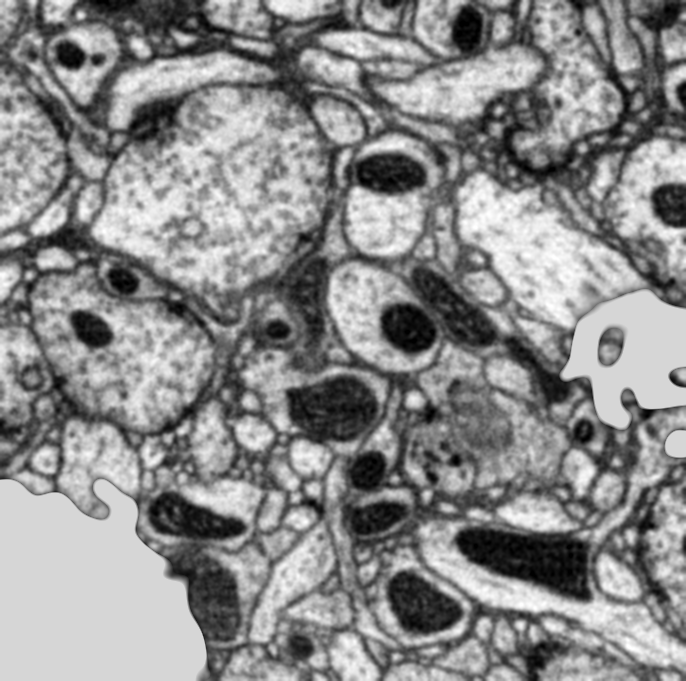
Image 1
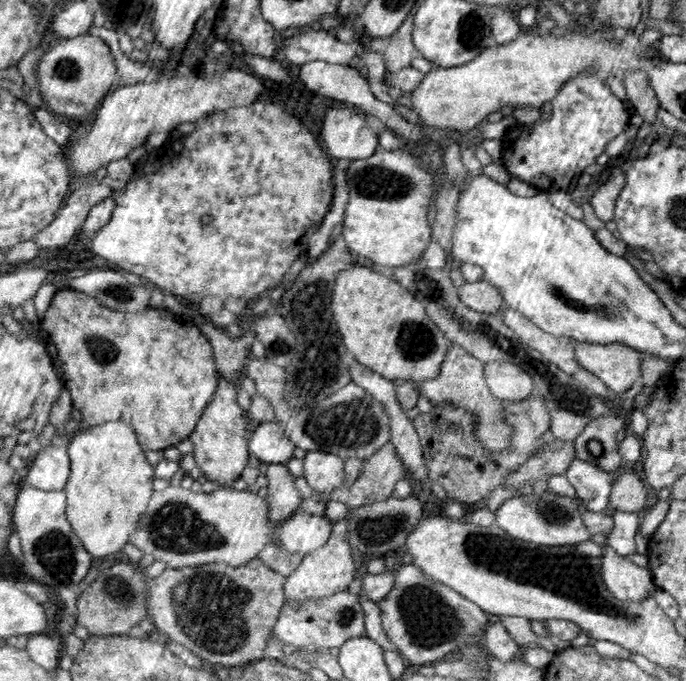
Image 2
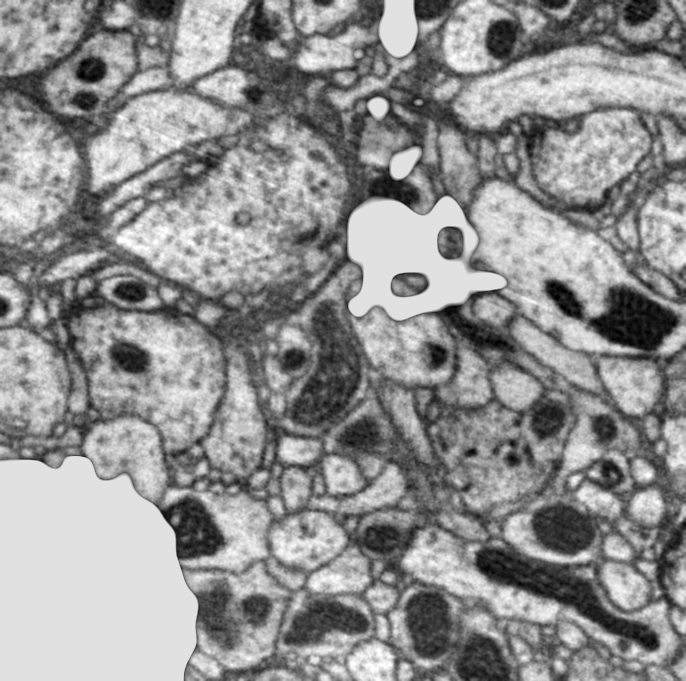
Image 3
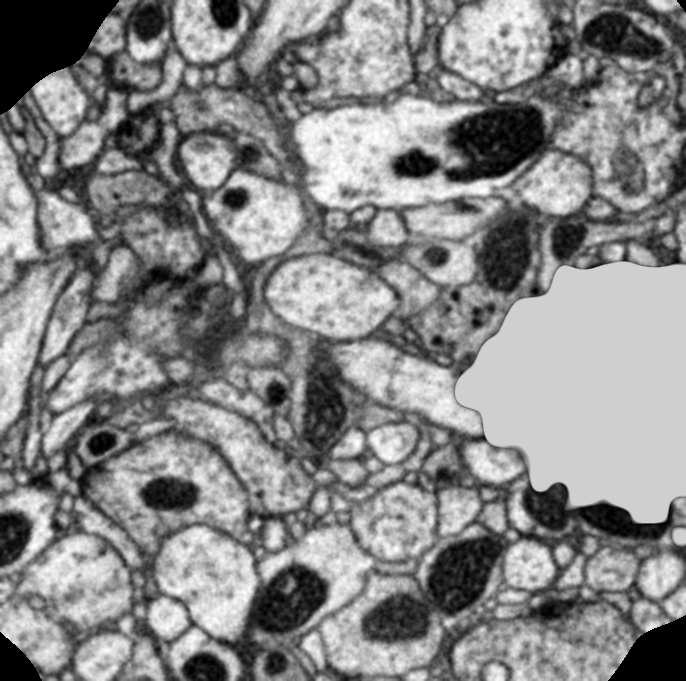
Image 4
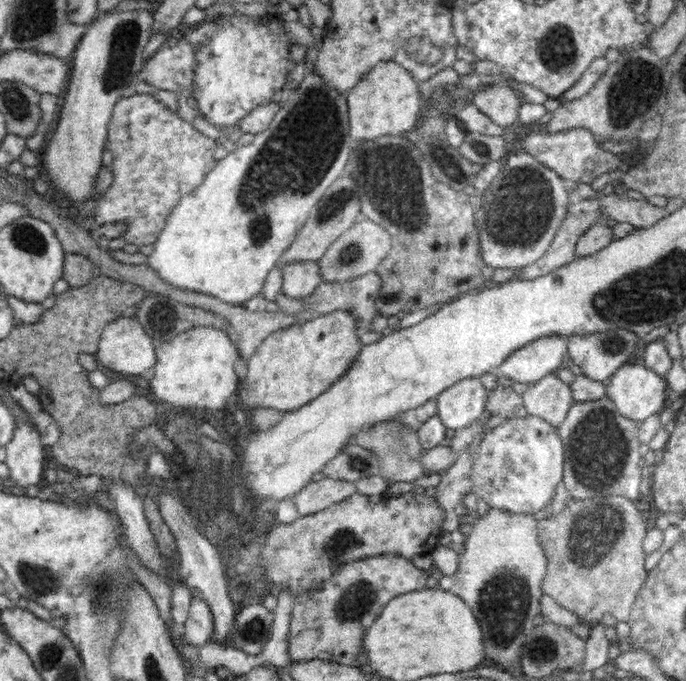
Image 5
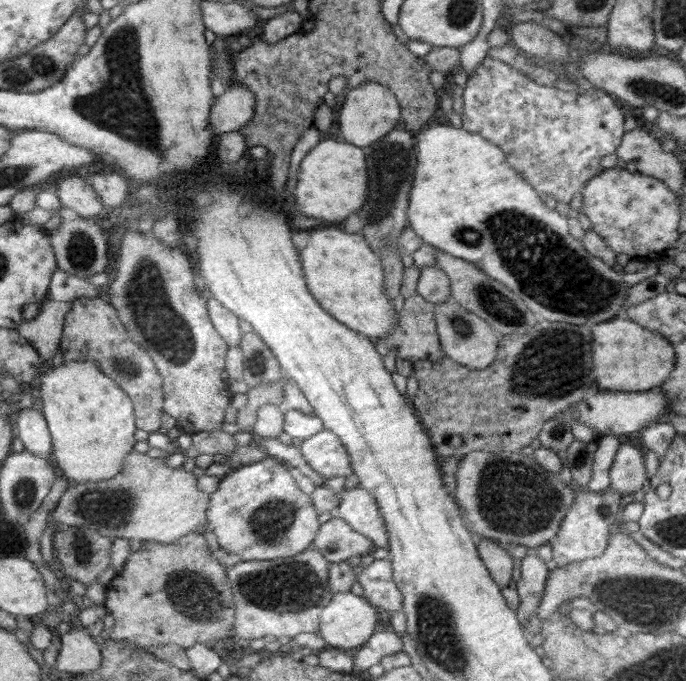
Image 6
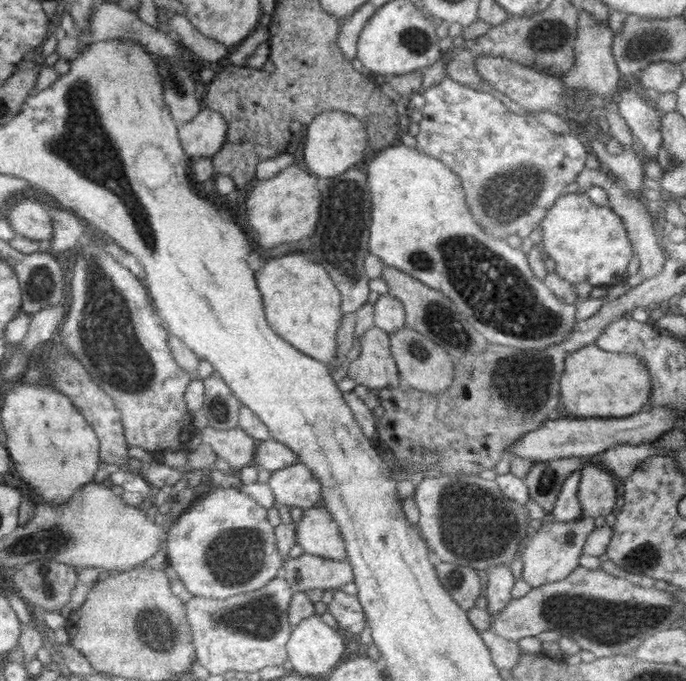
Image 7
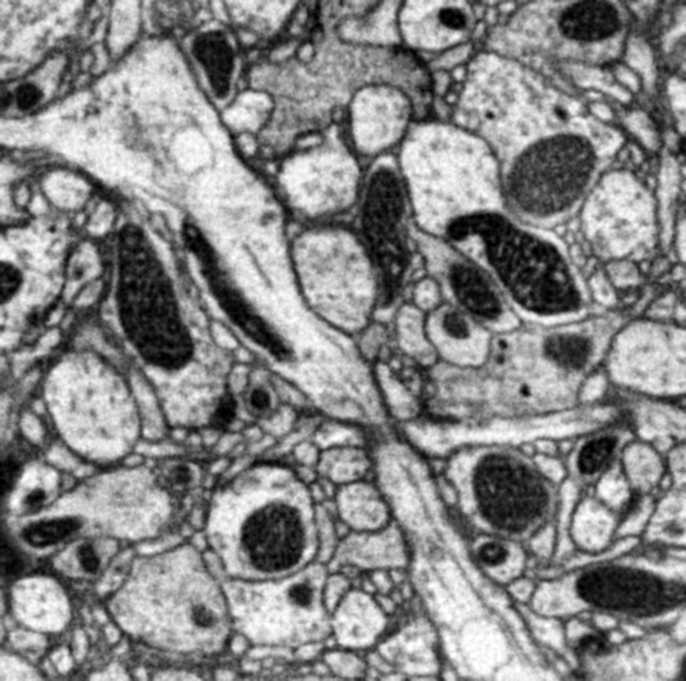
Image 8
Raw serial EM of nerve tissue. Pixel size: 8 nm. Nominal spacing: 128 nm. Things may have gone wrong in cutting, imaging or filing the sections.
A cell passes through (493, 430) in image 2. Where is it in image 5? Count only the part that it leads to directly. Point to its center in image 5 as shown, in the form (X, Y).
(359, 296)

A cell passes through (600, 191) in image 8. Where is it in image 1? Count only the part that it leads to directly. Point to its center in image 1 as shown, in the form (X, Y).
(670, 192)

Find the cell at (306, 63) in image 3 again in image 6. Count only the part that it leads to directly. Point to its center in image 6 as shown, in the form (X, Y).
(233, 20)

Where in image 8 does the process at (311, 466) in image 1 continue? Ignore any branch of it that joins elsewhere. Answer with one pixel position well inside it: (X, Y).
(346, 465)

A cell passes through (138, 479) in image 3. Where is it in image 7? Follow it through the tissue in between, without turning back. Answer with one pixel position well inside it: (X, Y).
(53, 450)

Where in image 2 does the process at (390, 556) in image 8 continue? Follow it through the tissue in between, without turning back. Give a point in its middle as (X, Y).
(325, 572)

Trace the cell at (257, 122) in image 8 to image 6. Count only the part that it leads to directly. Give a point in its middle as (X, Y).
(231, 112)

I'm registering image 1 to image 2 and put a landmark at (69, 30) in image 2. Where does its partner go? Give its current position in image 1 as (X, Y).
(65, 12)

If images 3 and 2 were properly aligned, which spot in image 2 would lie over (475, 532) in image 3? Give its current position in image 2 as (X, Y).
(460, 518)

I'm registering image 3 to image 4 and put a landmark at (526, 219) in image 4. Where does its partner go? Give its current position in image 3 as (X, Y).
(594, 392)

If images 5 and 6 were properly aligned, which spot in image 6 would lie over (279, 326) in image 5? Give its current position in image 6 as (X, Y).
(391, 267)

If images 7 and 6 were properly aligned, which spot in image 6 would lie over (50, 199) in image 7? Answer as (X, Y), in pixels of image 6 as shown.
(89, 163)

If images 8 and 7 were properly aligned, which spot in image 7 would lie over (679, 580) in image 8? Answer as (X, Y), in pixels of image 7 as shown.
(635, 602)

